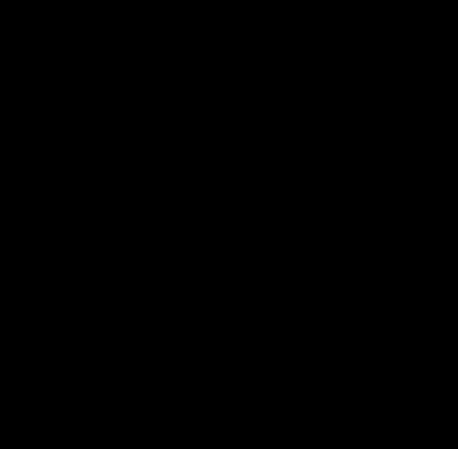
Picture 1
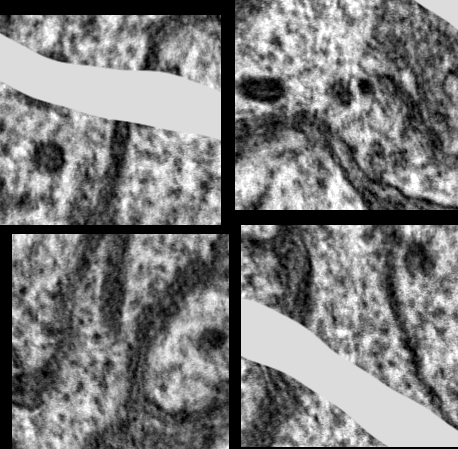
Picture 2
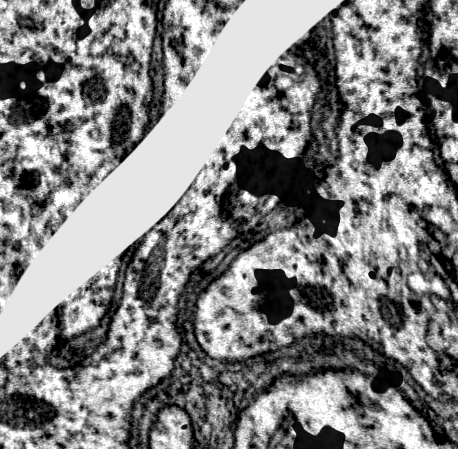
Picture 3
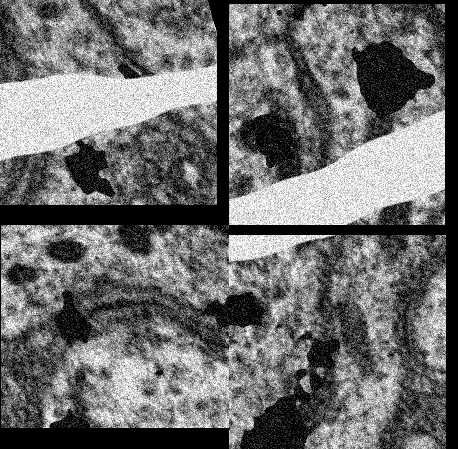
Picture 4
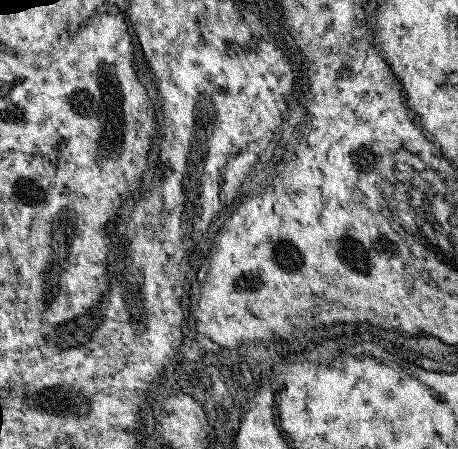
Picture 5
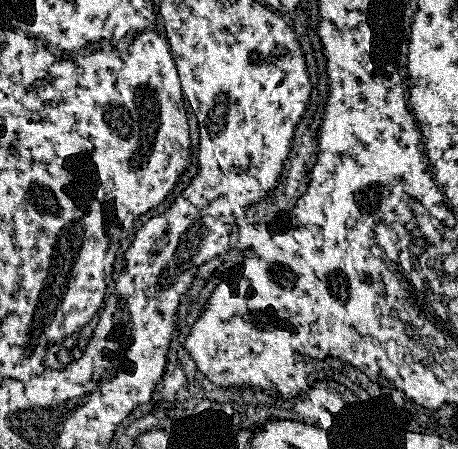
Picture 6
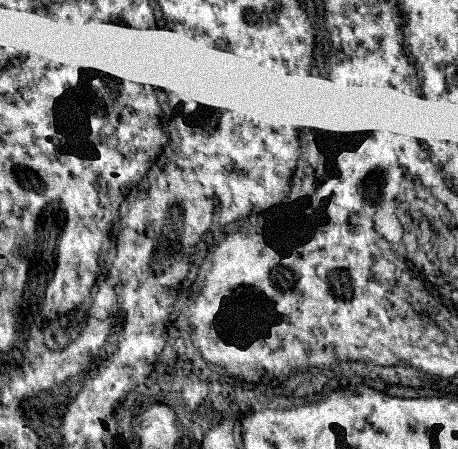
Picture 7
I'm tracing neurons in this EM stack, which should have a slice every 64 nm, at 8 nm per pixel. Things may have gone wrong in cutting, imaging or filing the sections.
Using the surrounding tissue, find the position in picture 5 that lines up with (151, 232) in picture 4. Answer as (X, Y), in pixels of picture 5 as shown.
(377, 254)

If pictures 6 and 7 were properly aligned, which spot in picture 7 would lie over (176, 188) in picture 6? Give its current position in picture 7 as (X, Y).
(149, 157)

